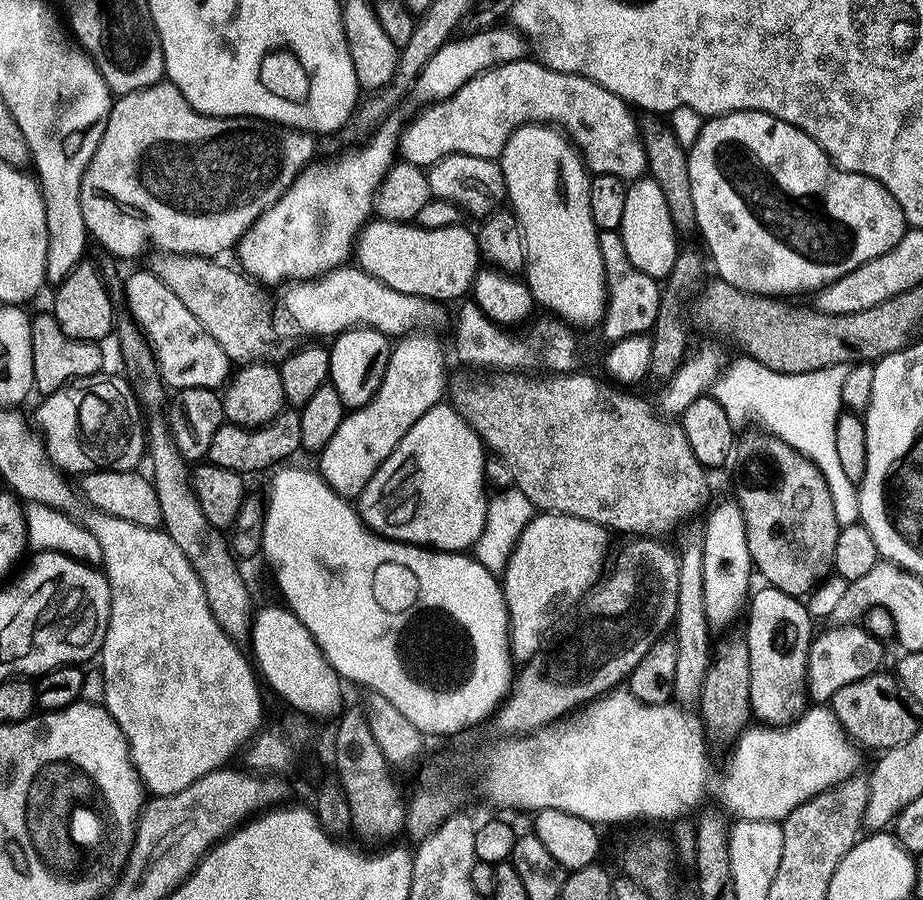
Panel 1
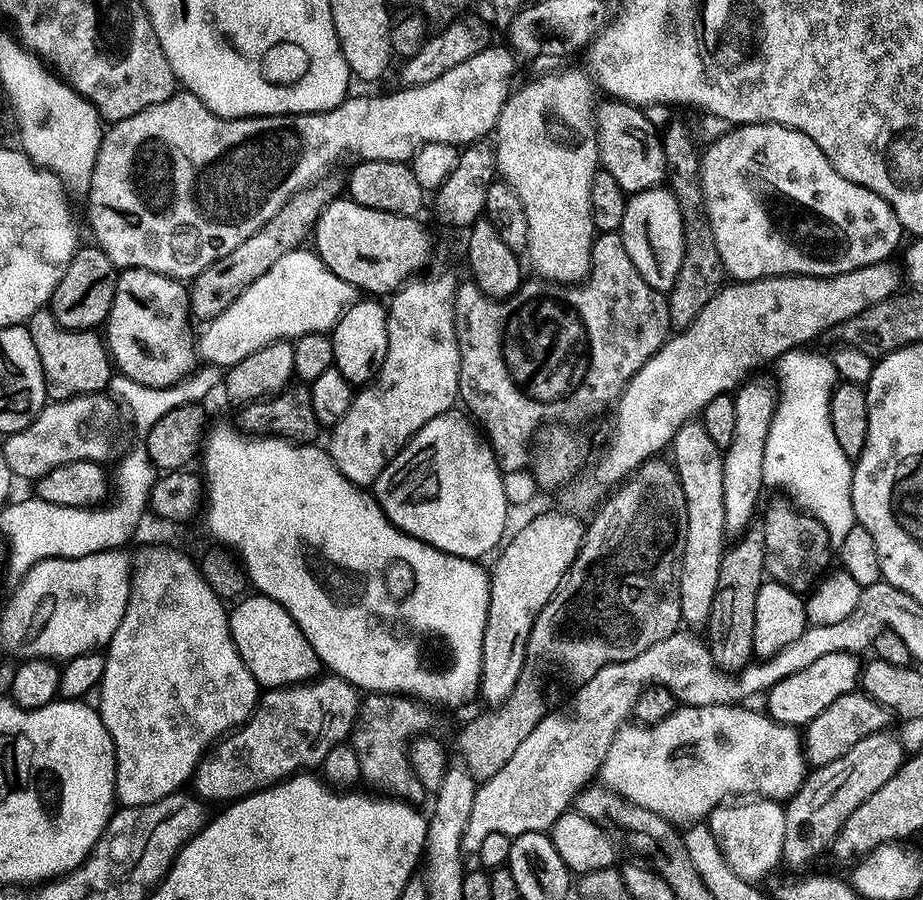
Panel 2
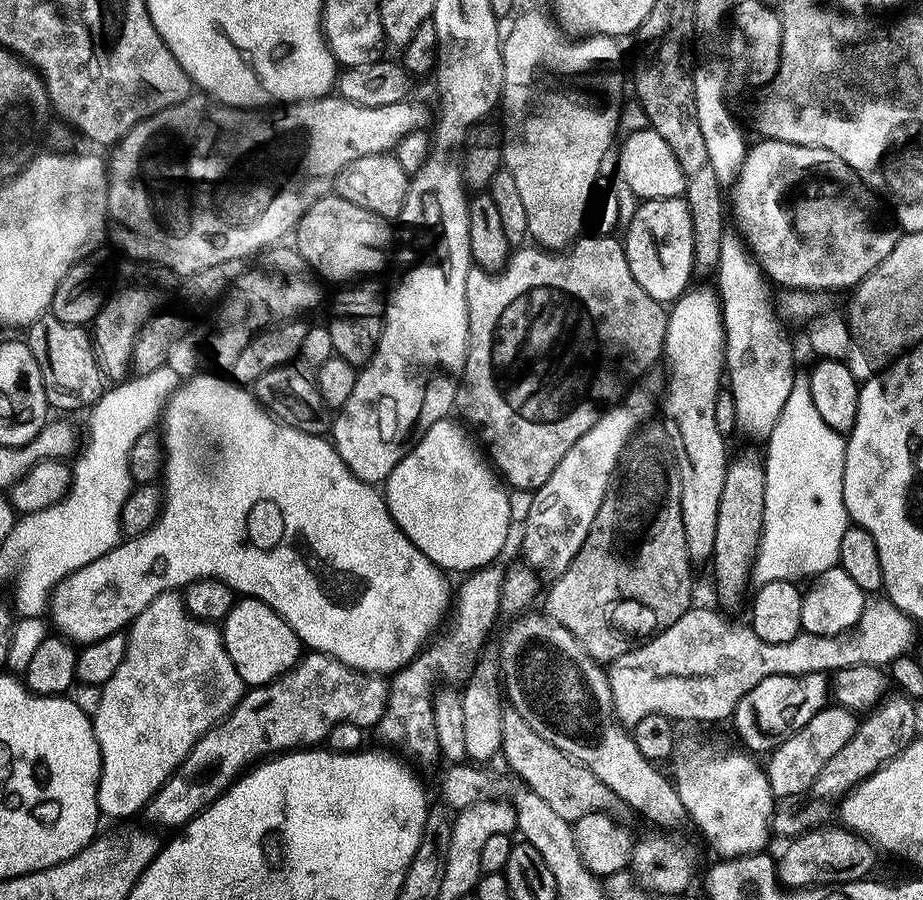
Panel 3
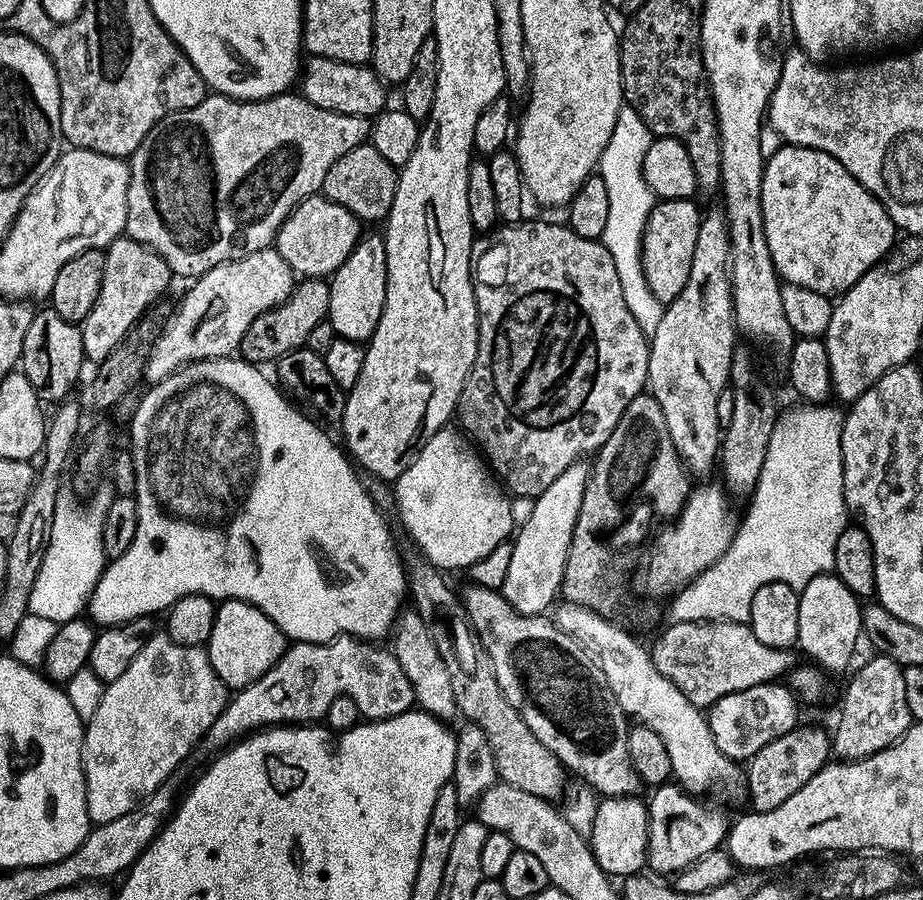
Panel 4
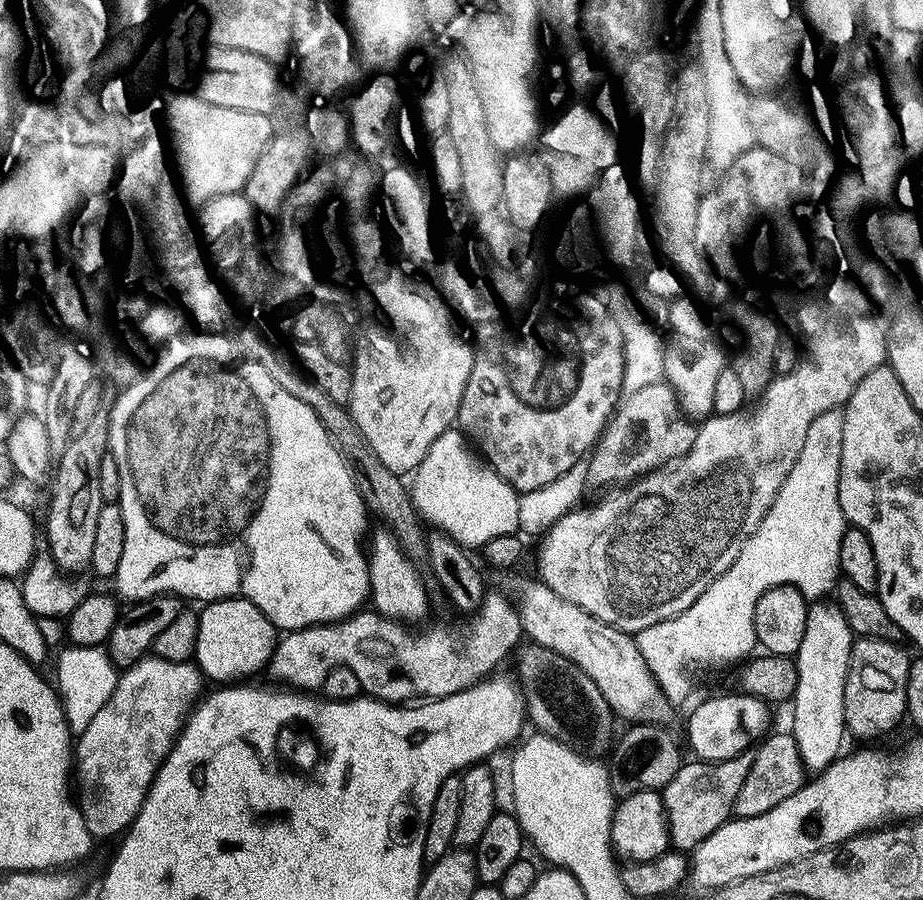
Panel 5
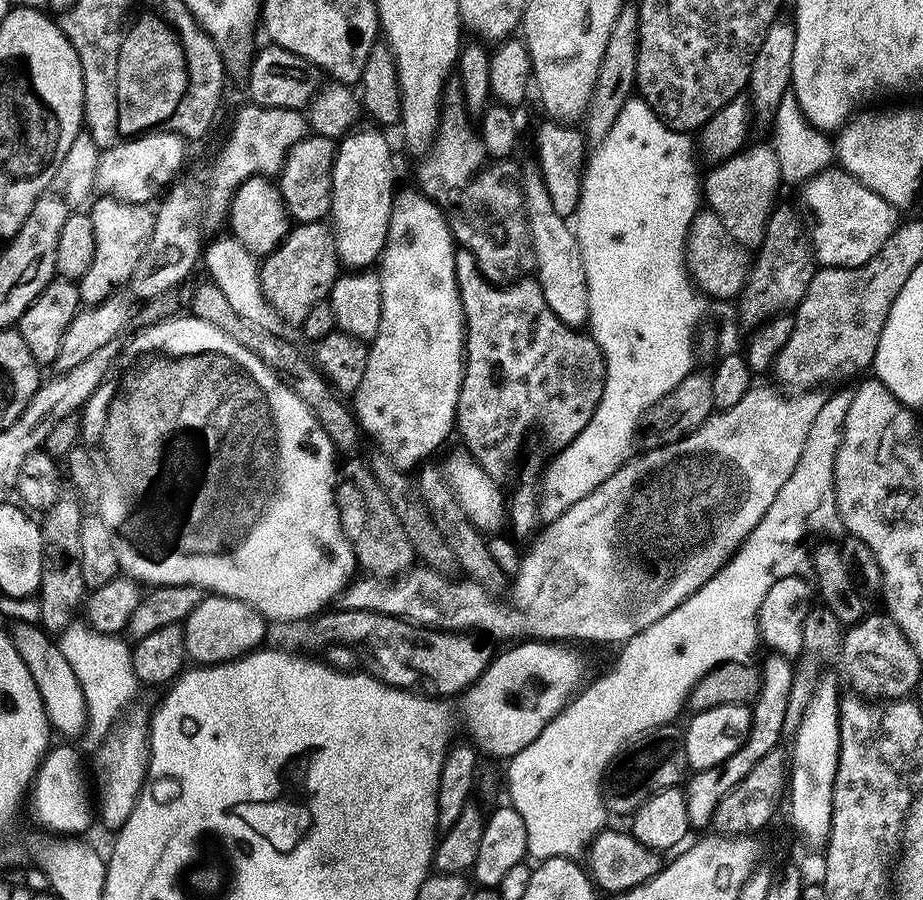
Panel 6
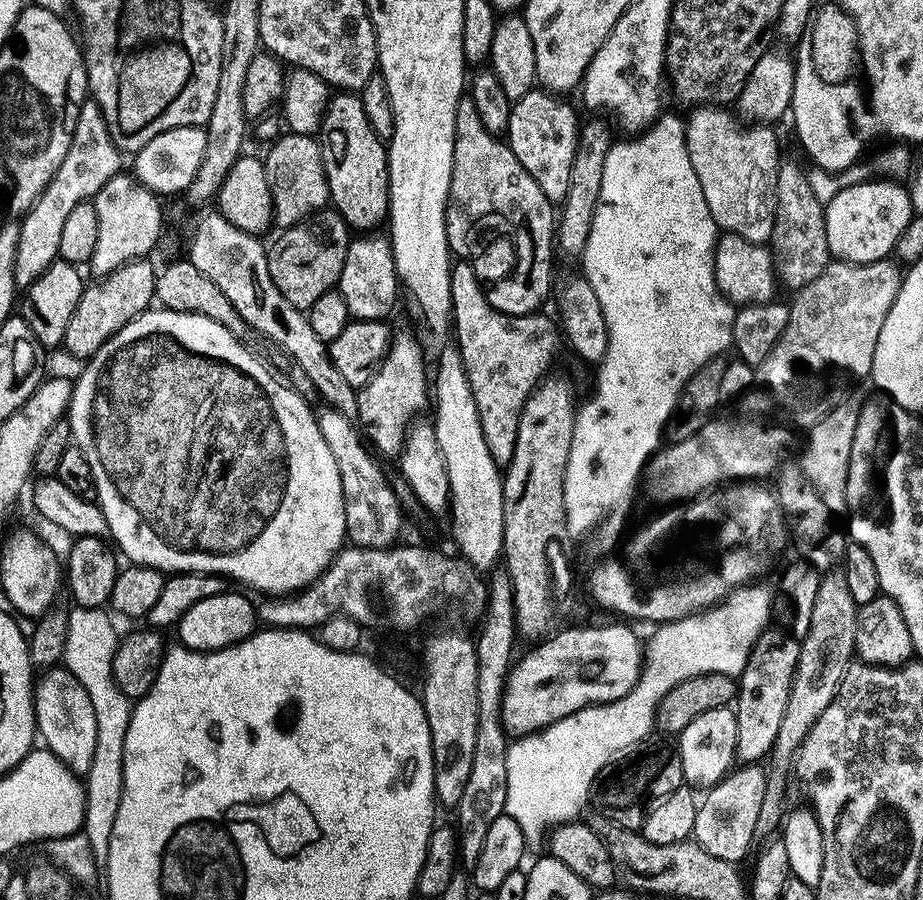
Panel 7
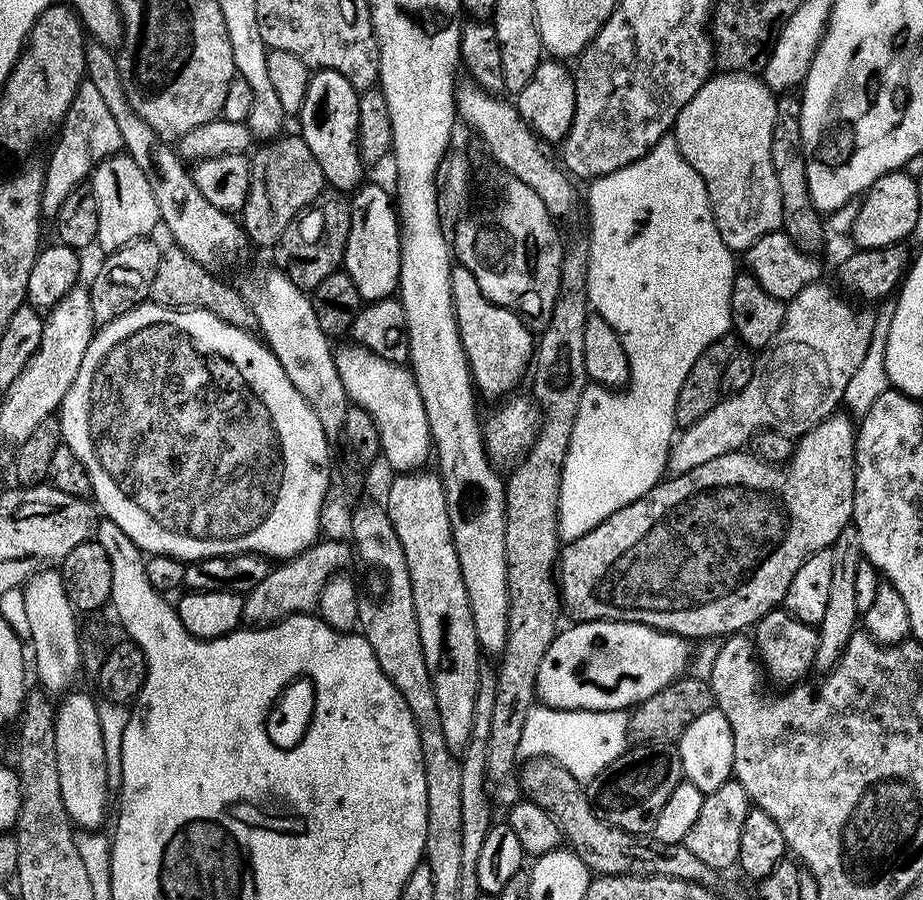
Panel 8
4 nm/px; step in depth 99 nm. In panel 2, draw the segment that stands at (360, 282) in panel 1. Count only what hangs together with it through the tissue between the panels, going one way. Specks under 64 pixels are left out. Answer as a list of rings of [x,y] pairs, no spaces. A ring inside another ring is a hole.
[[[301,246],[295,248],[290,254],[282,254],[258,282],[251,286],[246,286],[242,294],[218,318],[207,321],[204,333],[198,339],[198,356],[205,365],[215,366],[221,370],[234,367],[238,362],[242,362],[247,355],[254,354],[255,351],[262,350],[267,344],[276,341],[295,342],[299,336],[305,336],[311,332],[331,333],[336,323],[340,321],[340,316],[349,304],[357,299],[357,289],[353,288],[350,282],[342,282],[338,274],[331,272],[322,262],[322,258],[317,256],[315,251]]]

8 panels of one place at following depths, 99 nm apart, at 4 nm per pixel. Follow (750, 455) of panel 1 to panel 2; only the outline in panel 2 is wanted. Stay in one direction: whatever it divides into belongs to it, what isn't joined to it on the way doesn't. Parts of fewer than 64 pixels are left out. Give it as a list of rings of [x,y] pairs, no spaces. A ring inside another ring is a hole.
[[[783,503],[772,504],[764,512],[764,571],[782,586],[804,594],[825,575],[828,555],[831,552],[833,555],[834,545],[814,517],[797,510],[791,503]]]

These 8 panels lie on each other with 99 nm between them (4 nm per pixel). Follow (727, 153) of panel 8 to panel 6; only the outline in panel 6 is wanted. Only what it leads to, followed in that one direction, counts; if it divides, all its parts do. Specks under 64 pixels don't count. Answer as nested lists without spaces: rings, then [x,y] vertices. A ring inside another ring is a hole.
[[[769,145],[750,146],[711,168],[702,182],[707,205],[719,214],[740,245],[749,250],[759,249],[764,241],[768,219],[777,203],[778,188],[782,186],[776,151]]]

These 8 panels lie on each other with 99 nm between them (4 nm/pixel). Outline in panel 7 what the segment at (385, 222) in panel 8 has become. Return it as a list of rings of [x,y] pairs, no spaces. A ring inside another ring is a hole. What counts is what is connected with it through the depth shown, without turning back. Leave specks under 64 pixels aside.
[[[376,234],[357,235],[348,245],[338,291],[351,319],[387,321],[396,308],[396,295],[401,295],[402,285],[396,275],[391,239],[387,235],[372,235]]]

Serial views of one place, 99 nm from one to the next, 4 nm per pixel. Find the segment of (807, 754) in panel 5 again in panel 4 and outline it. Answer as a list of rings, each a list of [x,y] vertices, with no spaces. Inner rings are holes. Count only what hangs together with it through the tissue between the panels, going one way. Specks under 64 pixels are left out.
[[[832,572],[816,575],[799,593],[797,645],[821,669],[828,672],[844,669],[862,636],[863,609],[859,597]]]

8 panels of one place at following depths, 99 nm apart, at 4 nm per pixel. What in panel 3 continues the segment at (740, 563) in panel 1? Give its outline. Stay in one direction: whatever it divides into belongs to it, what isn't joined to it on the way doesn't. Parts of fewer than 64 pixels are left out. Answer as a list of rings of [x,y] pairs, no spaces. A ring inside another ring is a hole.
[[[735,230],[725,231],[722,238],[722,254],[714,273],[714,287],[724,313],[726,384],[734,398],[739,435],[744,435],[748,442],[766,442],[798,379],[796,356],[784,333],[785,325],[780,313],[776,311],[770,281],[755,256],[748,251],[744,237]]]

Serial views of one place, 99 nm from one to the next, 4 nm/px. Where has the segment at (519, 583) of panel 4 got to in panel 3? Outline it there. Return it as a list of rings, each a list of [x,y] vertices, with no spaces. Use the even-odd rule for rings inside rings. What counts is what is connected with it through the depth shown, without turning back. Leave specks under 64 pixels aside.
[[[649,378],[643,381],[644,386],[631,387],[620,401],[607,407],[598,422],[566,450],[543,486],[533,491],[528,518],[522,524],[523,559],[533,569],[557,576],[564,572],[574,555],[578,554],[619,468],[625,446],[647,421],[645,418],[653,410],[655,402],[657,405],[660,385]]]

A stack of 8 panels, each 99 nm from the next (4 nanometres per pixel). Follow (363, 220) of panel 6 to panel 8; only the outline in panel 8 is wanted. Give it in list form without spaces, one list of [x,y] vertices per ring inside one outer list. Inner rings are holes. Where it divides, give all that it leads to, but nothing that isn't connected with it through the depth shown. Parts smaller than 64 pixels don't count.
[[[317,69],[309,75],[303,101],[298,109],[300,115],[299,135],[309,146],[325,181],[340,190],[353,191],[363,179],[363,161],[359,151],[360,99],[359,91],[337,71]]]

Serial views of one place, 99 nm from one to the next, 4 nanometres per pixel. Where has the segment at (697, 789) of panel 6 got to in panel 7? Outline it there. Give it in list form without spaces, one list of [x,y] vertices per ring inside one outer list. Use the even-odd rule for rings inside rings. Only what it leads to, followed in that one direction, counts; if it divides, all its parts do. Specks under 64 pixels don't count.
[[[779,626],[765,628],[761,636],[754,642],[746,666],[739,674],[734,701],[736,725],[738,726],[736,760],[741,765],[763,761],[763,756],[767,757],[771,753],[774,742],[778,738],[778,730],[782,726],[782,714],[786,714],[786,702],[790,702],[790,686],[794,682],[794,670],[798,666],[799,653],[800,640]]]

